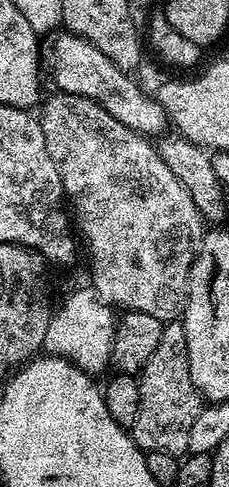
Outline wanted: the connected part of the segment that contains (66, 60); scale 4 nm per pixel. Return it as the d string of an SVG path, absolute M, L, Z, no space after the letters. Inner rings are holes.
M61 33L61 36L49 47L47 67L48 70L49 67L53 70L53 79L60 90L93 99L103 109L107 109L111 117L115 117L132 131L149 137L152 136L152 131L161 133L170 126L171 120L160 103L133 80L134 76L130 72L120 71L107 56L99 49L95 49L95 45L91 45L77 35Z

